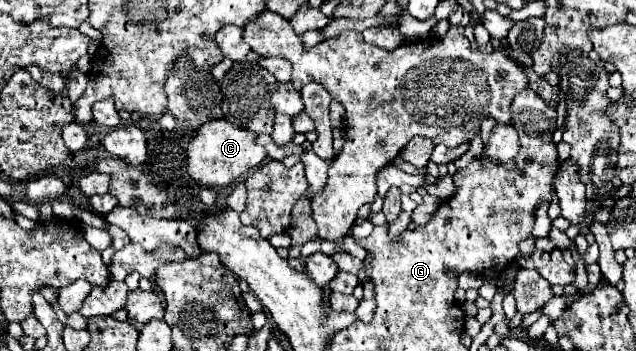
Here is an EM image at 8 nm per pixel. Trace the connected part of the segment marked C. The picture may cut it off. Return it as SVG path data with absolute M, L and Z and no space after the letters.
M212 119L204 123L196 131L196 137L188 145L188 173L192 179L196 179L202 185L230 185L232 181L244 177L248 171L252 171L256 165L260 165L268 155L262 145L256 143L254 131L236 127L234 123L226 119Z

